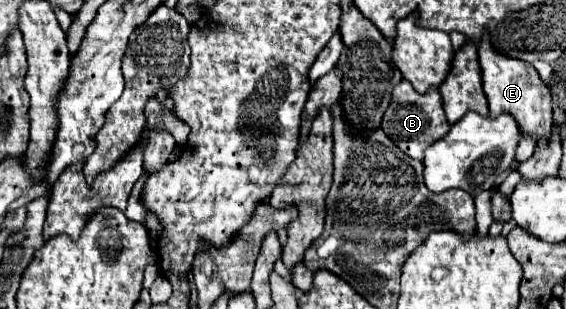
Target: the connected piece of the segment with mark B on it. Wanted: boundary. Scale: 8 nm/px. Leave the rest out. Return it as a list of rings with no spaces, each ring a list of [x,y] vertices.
[[[401,80],[399,86],[395,86],[393,90],[393,100],[391,106],[387,108],[387,114],[383,116],[381,128],[405,154],[409,154],[415,160],[423,160],[425,148],[445,138],[451,126],[443,114],[441,94],[437,88],[431,88],[427,94],[419,94],[407,80]]]

